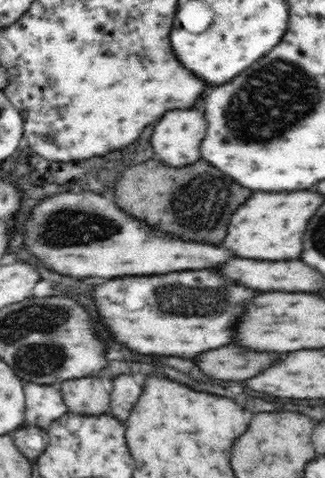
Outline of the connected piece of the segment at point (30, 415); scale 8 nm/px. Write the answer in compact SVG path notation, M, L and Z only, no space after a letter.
M25 382L25 424L37 424L41 428L47 428L53 418L59 418L67 412L65 404L61 404L59 387L43 386L37 383Z

